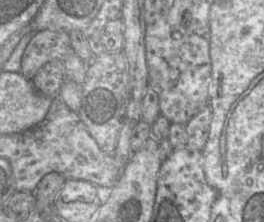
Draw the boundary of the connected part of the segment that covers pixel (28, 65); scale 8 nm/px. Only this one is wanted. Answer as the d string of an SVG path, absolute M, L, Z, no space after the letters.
M63 30L35 31L23 53L20 73L31 80L46 63L53 60L65 62L72 53L74 50L70 43L69 32Z

